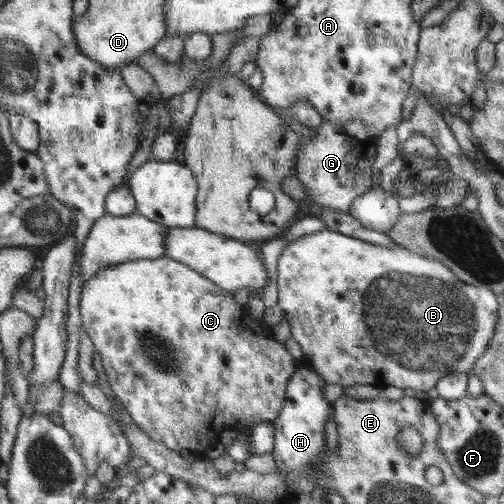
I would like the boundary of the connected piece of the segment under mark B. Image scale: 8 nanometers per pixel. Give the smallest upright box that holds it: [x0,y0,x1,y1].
[277,229,499,393]

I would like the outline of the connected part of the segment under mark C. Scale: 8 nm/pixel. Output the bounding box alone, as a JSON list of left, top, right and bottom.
[79,257,296,452]

